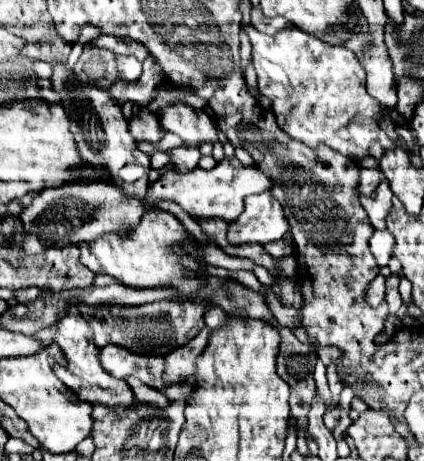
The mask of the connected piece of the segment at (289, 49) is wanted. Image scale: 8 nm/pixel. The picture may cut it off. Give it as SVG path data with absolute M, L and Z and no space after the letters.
M251 25L245 31L253 45L259 91L271 99L279 127L313 149L329 145L351 159L369 157L373 139L385 137L379 125L383 107L367 93L365 71L357 57L343 47L329 47L301 29L283 29L273 37L255 31Z

